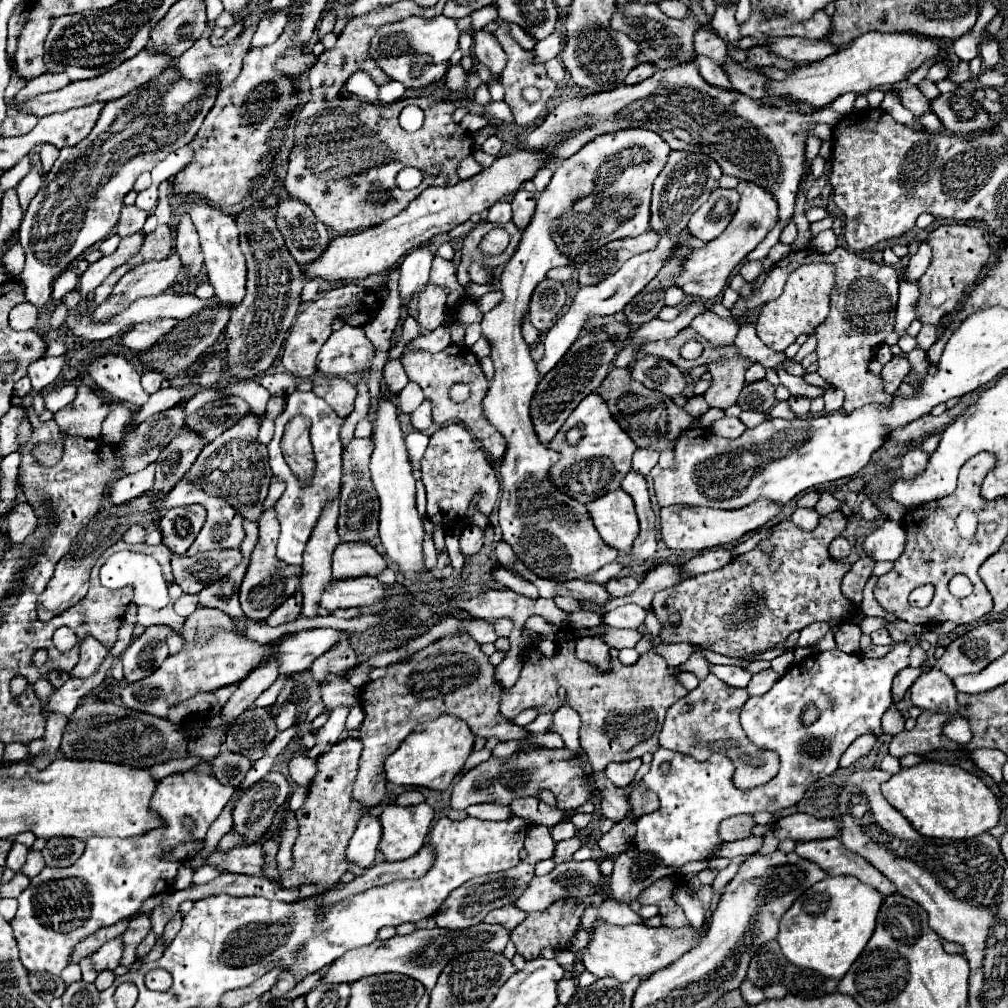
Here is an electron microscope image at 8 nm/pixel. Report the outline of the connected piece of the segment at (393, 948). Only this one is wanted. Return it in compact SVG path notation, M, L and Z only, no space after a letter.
M480 923L464 931L448 931L448 929L420 929L406 937L392 937L388 941L374 941L370 945L364 945L362 949L350 949L350 953L344 953L334 961L334 965L328 967L326 975L320 979L320 985L324 983L354 983L368 975L382 975L382 973L402 973L416 981L420 981L426 989L432 989L436 985L438 975L446 967L450 959L454 959L458 953L476 951L476 949L488 949L502 953L506 943L510 939L510 931L502 929L502 925L488 925Z

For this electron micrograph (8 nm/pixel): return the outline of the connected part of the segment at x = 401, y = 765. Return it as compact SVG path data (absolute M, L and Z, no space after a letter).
M438 717L426 725L418 725L406 741L386 759L386 777L394 785L428 787L434 791L446 791L454 777L462 771L468 755L474 749L474 733L458 717Z

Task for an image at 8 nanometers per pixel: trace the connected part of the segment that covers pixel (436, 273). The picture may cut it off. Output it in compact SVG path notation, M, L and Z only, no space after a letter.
M436 257L434 259L434 265L432 265L432 273L430 273L430 283L434 285L440 285L440 287L448 287L450 293L452 293L452 303L460 301L464 297L464 289L460 287L458 279L456 279L456 265L454 261L446 261L442 257Z

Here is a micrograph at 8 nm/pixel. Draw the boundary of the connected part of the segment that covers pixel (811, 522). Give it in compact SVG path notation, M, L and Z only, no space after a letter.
M796 509L794 515L792 515L792 523L796 523L798 527L810 531L818 525L818 513L814 509Z

